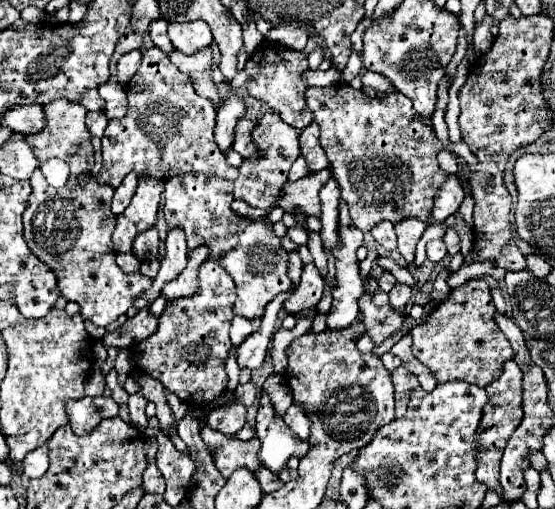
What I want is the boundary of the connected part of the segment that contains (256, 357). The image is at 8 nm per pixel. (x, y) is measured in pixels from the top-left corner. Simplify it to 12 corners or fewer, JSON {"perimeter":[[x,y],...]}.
{"perimeter":[[295,289],[279,293],[261,325],[237,347],[239,367],[257,369],[267,353],[277,313]]}

